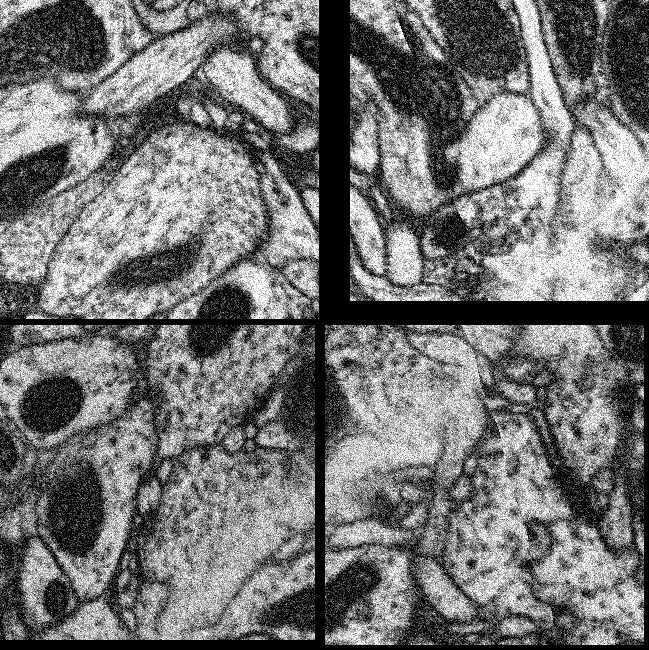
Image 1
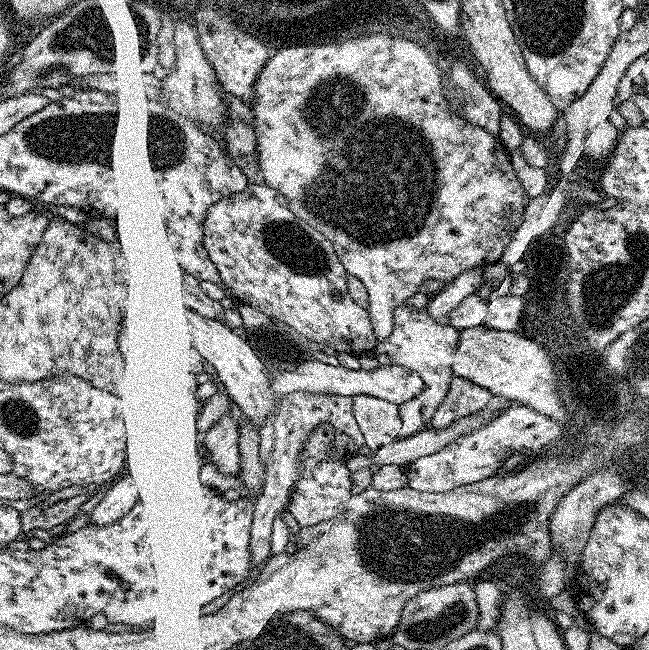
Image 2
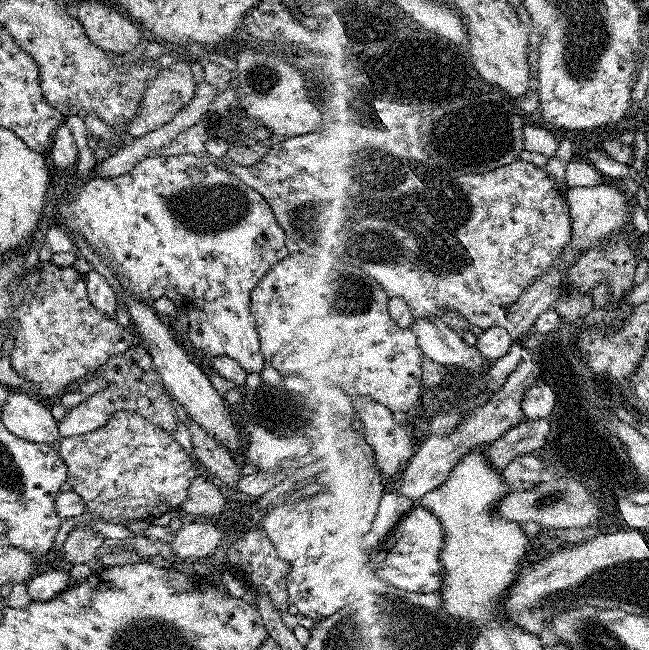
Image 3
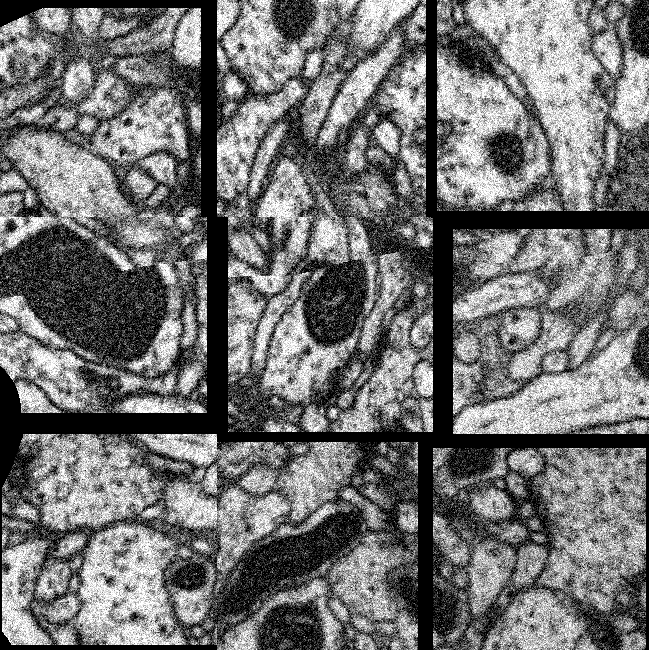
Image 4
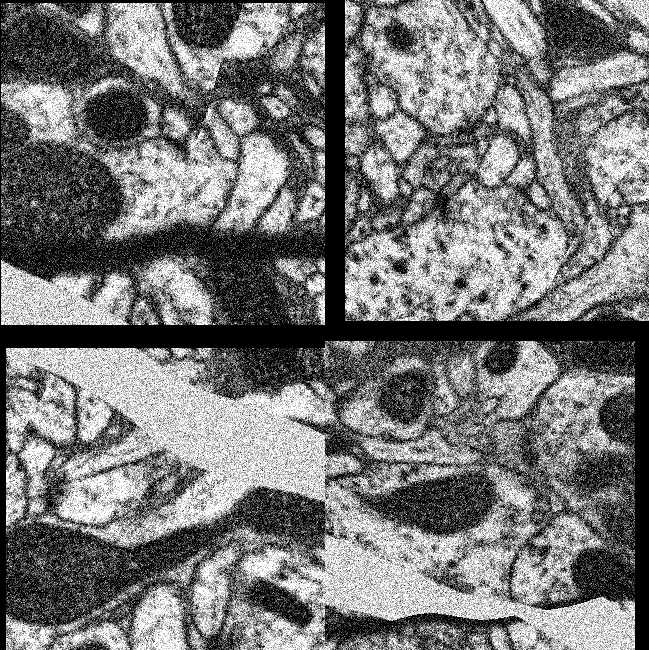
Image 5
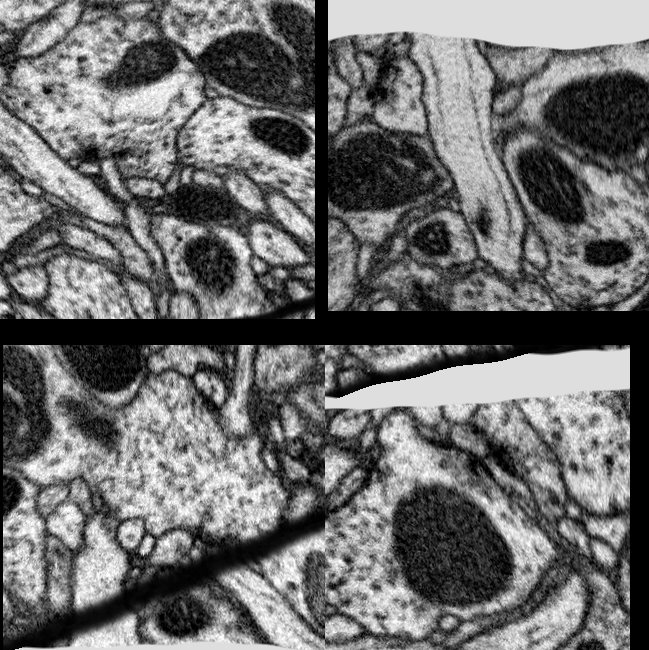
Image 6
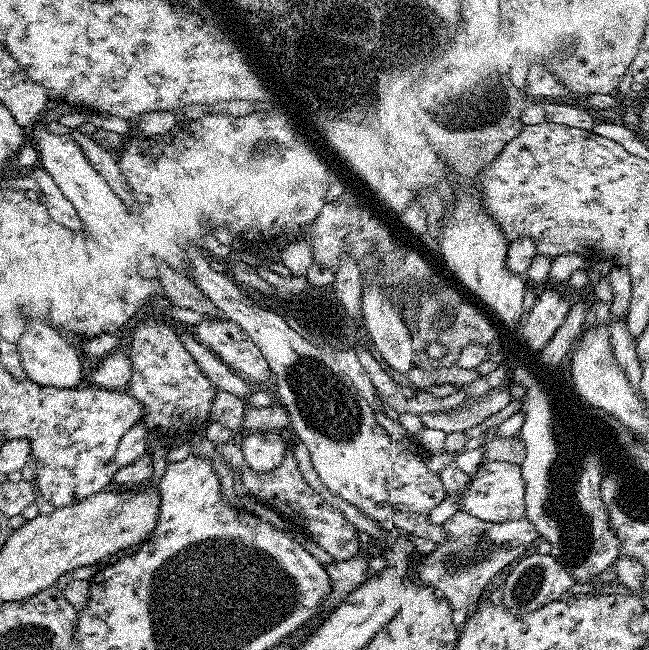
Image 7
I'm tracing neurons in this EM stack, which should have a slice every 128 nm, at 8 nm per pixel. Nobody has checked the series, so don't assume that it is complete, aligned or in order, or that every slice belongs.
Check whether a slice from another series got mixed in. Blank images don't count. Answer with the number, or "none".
none

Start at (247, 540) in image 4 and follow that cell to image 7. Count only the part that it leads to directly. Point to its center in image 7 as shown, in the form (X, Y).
(495, 497)

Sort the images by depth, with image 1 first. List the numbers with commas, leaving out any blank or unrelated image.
1, 2, 5, 3, 6, 7, 4

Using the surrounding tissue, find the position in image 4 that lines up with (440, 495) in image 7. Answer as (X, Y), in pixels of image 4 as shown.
(248, 458)

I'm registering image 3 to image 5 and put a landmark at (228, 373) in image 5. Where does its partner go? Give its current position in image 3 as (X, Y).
(565, 517)

